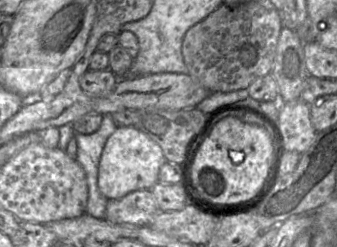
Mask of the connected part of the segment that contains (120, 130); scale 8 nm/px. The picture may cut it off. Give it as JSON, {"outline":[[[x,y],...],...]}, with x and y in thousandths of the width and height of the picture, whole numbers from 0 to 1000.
{"outline":[[[395,510],[347,514],[306,603],[291,696],[294,773],[320,806],[356,806],[407,769],[451,765],[472,737],[472,692],[496,648],[478,595],[430,538]]]}

